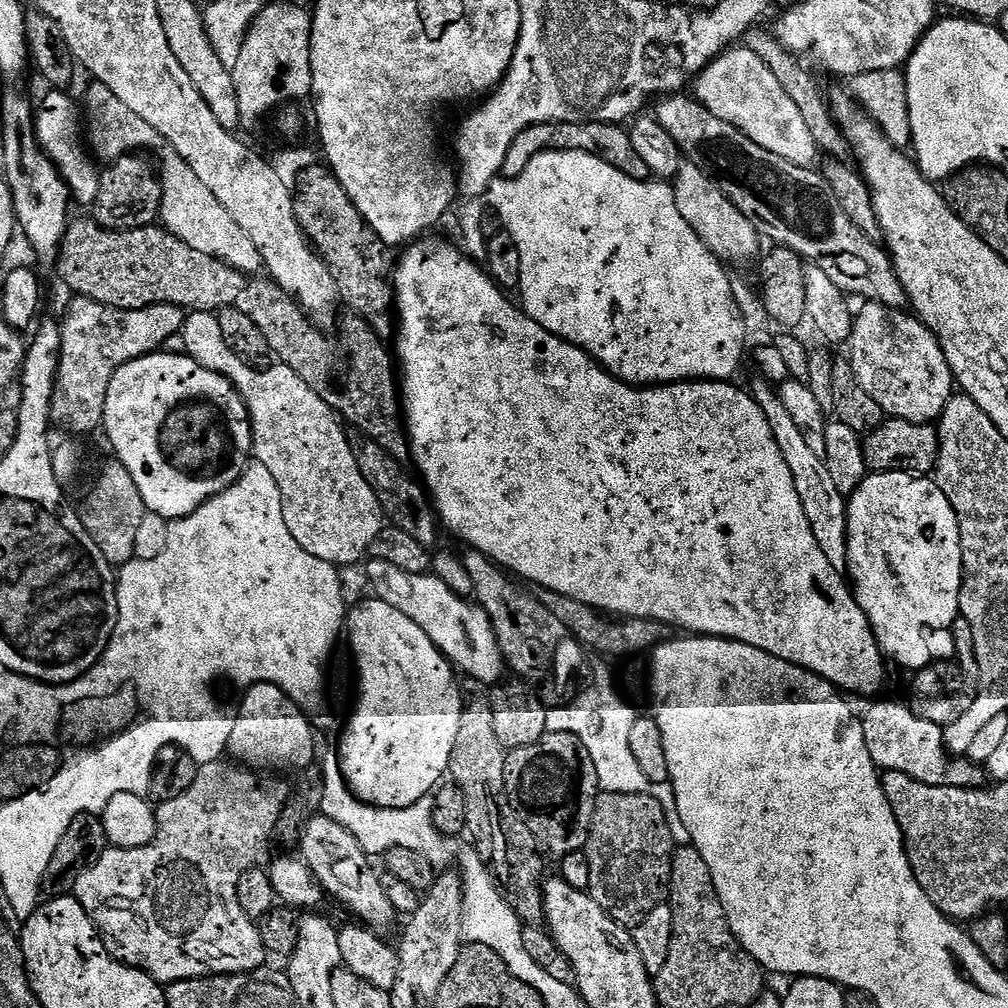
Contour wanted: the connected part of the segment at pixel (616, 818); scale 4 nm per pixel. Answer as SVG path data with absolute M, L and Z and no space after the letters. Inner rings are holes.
M601 791L596 798L596 809L592 815L592 825L588 828L586 853L589 860L590 880L587 893L614 922L623 928L635 930L650 914L650 910L665 903L672 869L672 828L670 818L662 810L653 796L646 792L638 794L618 794Z

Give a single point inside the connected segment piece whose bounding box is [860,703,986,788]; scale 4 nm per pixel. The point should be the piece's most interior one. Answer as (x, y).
(899, 741)

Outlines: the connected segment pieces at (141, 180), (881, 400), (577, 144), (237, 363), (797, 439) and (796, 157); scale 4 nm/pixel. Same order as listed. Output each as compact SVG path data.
M140 154L123 156L111 161L101 171L98 198L95 204L91 205L90 212L96 223L101 224L103 228L125 232L131 228L146 228L159 221L164 191L153 161L151 164L142 157Z
M871 302L863 307L861 312L859 309L855 313L850 341L852 369L862 390L866 390L866 394L870 394L870 398L874 398L874 402L878 402L889 417L915 424L939 421L948 400L954 395L954 381L950 362L946 362L946 354L938 338L919 318L907 311Z
M606 122L535 124L522 130L522 134L518 134L518 138L514 138L514 142L510 142L510 150L506 150L506 160L502 162L500 176L504 180L518 178L518 174L522 174L522 170L526 170L529 162L538 158L538 154L543 152L585 152L591 156L602 158L602 162L614 166L614 170L622 170L622 174L626 174L630 178L648 180L652 176L650 166L646 166L646 162L642 162L642 157L634 151L634 142L630 142L628 133L627 127Z
M192 312L185 319L182 329L184 352L197 360L206 370L214 370L222 374L238 390L242 402L246 402L248 417L252 423L252 450L255 463L266 466L270 470L274 482L278 482L278 490L282 490L282 518L286 518L286 530L294 534L294 542L302 546L314 558L322 558L322 562L343 566L356 564L365 559L366 551L371 549L374 538L380 536L386 526L381 503L374 495L374 490L362 478L358 470L358 462L354 462L354 454L350 450L348 432L334 409L326 406L302 378L286 365L276 362L271 368L252 368L230 346L226 346L226 338L222 338L222 326L219 315L211 312Z
M757 378L750 385L752 397L758 402L762 414L766 414L768 434L774 438L776 448L782 450L782 458L786 458L786 466L790 466L790 474L794 474L794 487L798 489L798 498L802 498L802 510L806 510L806 522L810 522L810 530L814 530L814 539L818 542L822 554L830 561L830 566L841 574L848 570L848 505L845 493L840 492L831 477L824 457L813 454L806 438L802 438L802 430L798 430L794 418L786 406L782 406L777 389L764 378Z
M733 46L716 59L709 60L695 77L695 84L694 96L701 106L710 110L714 118L722 118L722 122L730 122L730 126L742 130L742 134L758 142L762 150L770 150L770 154L778 154L778 158L786 158L803 168L811 168L817 163L818 149L814 138L810 138L810 130L802 113L798 111L798 106L794 106L793 100L786 95L786 90L782 90L778 78L774 78L770 71L770 66L766 66L766 62L762 62L762 58L758 58L758 54L751 52L747 46Z

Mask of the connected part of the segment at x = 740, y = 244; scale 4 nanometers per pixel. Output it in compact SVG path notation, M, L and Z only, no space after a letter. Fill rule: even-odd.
M681 163L672 184L672 193L678 206L678 214L686 218L690 230L694 230L698 238L702 238L702 242L720 261L752 259L755 261L761 255L762 237L754 230L750 218L746 218L746 214L742 214L742 210L738 210L738 206L734 206L734 202L726 198L726 194L722 194L716 181L697 164Z

